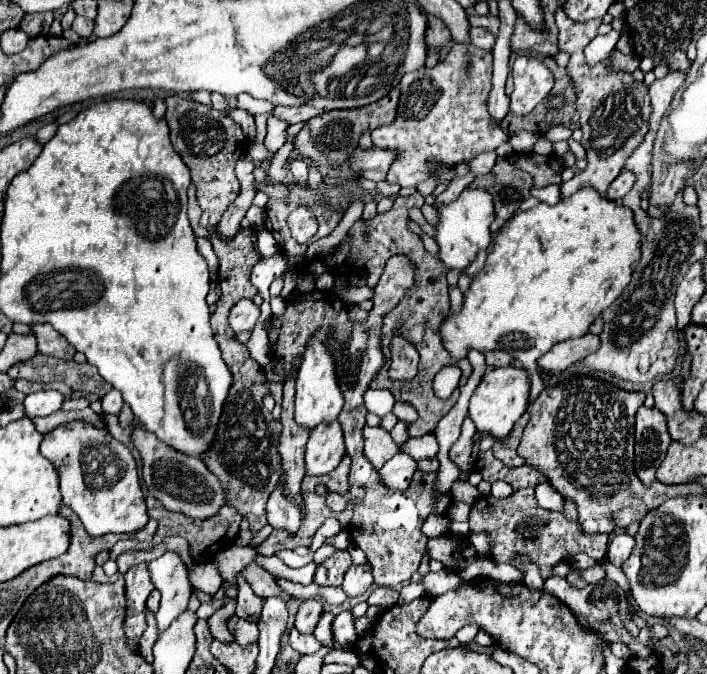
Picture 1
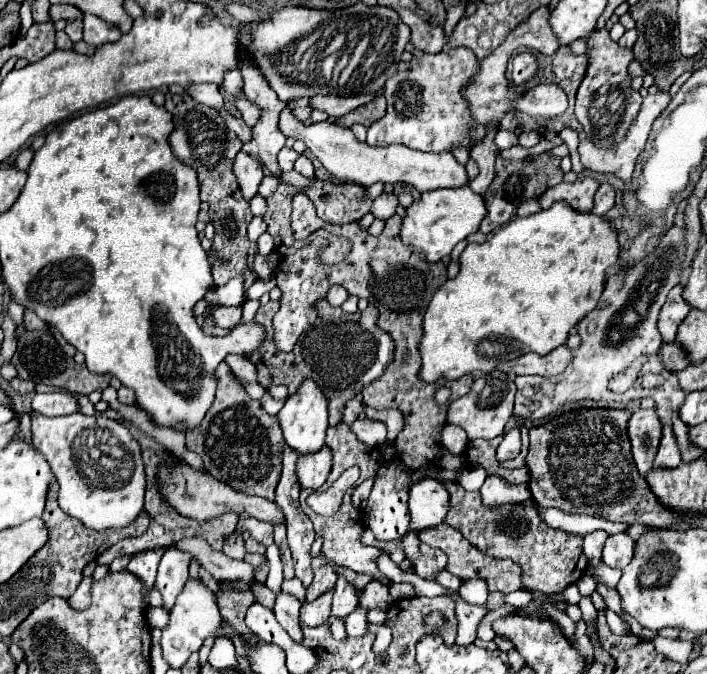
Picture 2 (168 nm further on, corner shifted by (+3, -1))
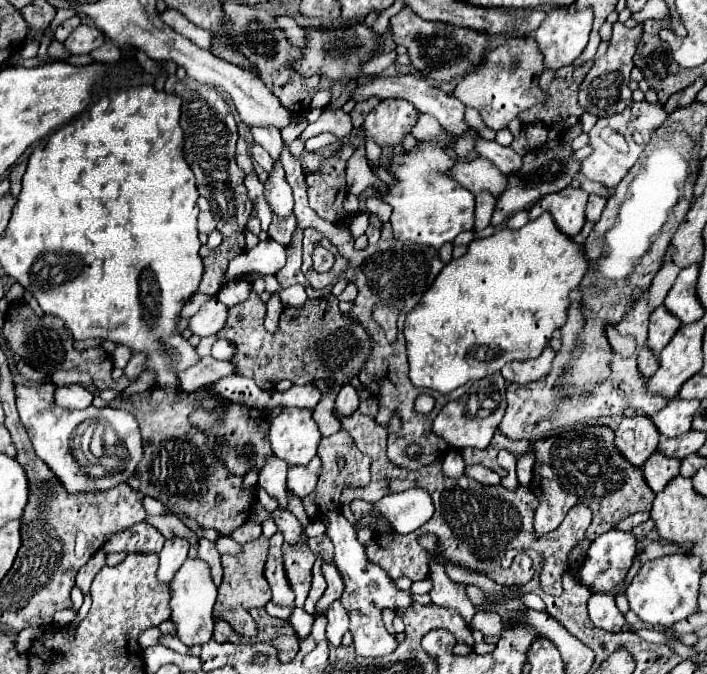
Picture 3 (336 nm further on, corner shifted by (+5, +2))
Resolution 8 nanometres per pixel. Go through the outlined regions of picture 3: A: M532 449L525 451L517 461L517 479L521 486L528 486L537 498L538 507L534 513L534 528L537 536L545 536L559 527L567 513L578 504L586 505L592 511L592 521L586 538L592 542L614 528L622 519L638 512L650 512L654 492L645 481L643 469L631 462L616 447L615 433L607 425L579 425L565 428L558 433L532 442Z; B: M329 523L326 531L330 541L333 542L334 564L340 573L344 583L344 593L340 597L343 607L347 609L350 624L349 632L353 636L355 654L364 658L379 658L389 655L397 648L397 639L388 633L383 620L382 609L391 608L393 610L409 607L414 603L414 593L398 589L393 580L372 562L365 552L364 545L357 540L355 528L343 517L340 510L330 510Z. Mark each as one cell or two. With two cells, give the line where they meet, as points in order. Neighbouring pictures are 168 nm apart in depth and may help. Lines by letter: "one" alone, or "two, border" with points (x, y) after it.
A: two, border (532, 448), (535, 462), (528, 486)
B: one

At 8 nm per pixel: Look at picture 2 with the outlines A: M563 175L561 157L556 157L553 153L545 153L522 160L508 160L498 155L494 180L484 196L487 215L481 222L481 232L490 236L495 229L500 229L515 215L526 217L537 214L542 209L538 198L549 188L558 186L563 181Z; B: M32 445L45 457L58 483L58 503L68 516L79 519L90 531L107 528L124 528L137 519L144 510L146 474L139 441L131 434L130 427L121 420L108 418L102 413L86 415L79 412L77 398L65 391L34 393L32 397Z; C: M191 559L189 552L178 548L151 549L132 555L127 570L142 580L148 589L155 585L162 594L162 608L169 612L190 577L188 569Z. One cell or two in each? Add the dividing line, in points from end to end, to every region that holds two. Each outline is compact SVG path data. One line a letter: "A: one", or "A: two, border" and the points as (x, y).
A: two, border (537, 199), (531, 197), (523, 201), (516, 208), (516, 214)
B: two, border (32, 411), (38, 411), (41, 414), (50, 416), (78, 412)
C: two, border (166, 549), (157, 566), (155, 584)

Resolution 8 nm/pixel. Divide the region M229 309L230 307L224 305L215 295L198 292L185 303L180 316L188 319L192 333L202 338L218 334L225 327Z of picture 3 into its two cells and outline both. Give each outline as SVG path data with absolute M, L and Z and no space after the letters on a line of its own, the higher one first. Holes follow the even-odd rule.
M197 293L196 295L193 295L187 303L185 303L184 309L181 310L180 316L182 318L190 319L190 317L193 317L193 315L196 315L197 311L199 311L200 306L202 306L204 303L207 303L207 301L210 301L210 299L216 298L215 295L205 295L204 293Z
M217 298L210 299L200 306L196 315L188 319L188 326L193 334L206 337L206 335L218 334L226 325L230 307L224 305Z

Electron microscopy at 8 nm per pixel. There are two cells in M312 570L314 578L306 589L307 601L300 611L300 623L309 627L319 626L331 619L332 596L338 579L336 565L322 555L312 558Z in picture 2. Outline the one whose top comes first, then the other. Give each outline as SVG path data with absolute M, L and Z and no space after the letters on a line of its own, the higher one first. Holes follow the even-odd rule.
M322 555L312 558L312 570L314 578L309 588L306 589L306 603L317 600L318 596L321 596L330 587L334 587L338 579L336 565L330 563L329 559L324 559Z
M330 587L317 600L311 603L304 603L300 611L300 623L313 627L326 623L327 619L331 619L330 612L332 607L332 596L334 587Z

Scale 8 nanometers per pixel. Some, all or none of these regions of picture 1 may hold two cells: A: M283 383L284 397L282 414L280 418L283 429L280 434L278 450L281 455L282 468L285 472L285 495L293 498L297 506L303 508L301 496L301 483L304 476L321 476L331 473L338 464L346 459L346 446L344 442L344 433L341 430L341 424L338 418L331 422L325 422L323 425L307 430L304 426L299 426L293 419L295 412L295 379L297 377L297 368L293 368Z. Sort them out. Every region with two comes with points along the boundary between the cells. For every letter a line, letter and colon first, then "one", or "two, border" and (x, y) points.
A: two, border (310, 430), (304, 448), (304, 472), (306, 474)

